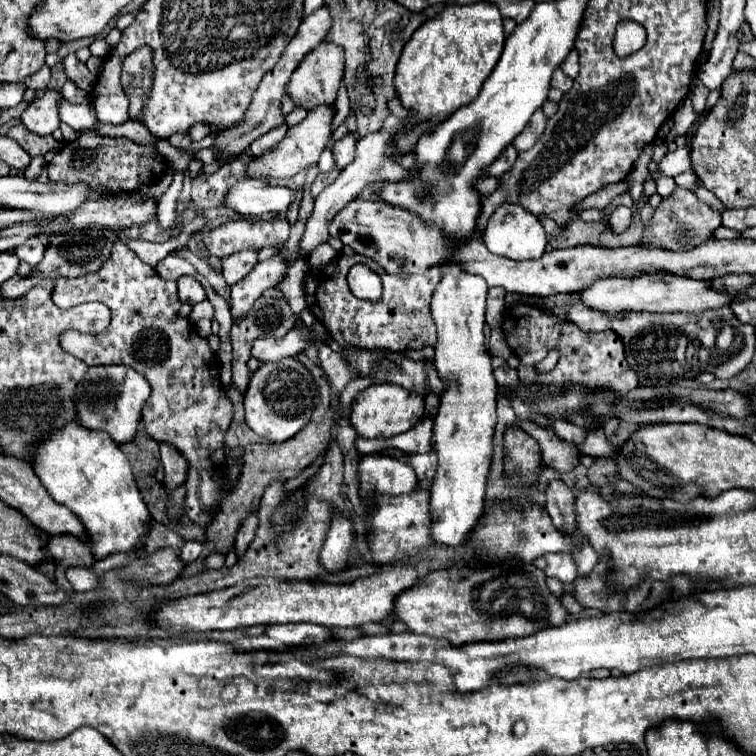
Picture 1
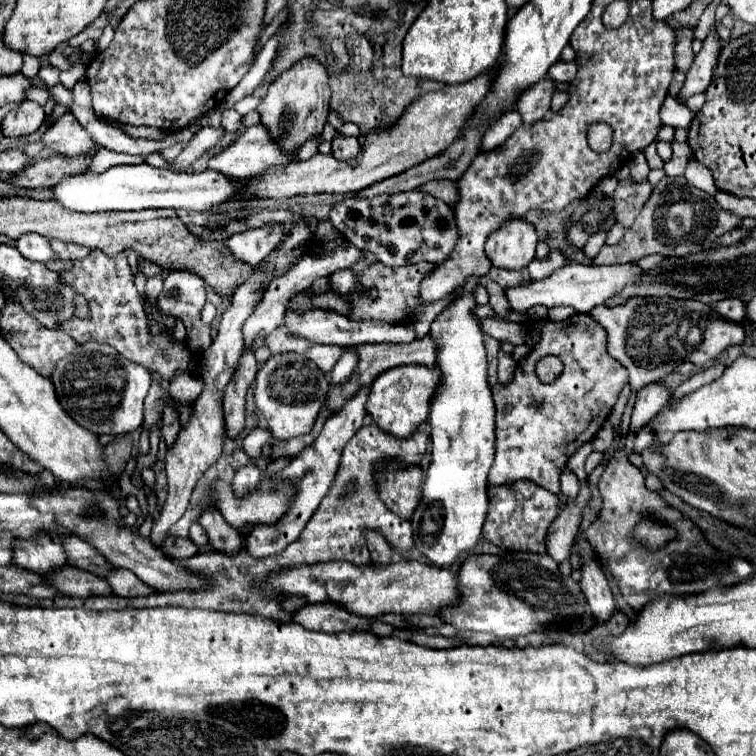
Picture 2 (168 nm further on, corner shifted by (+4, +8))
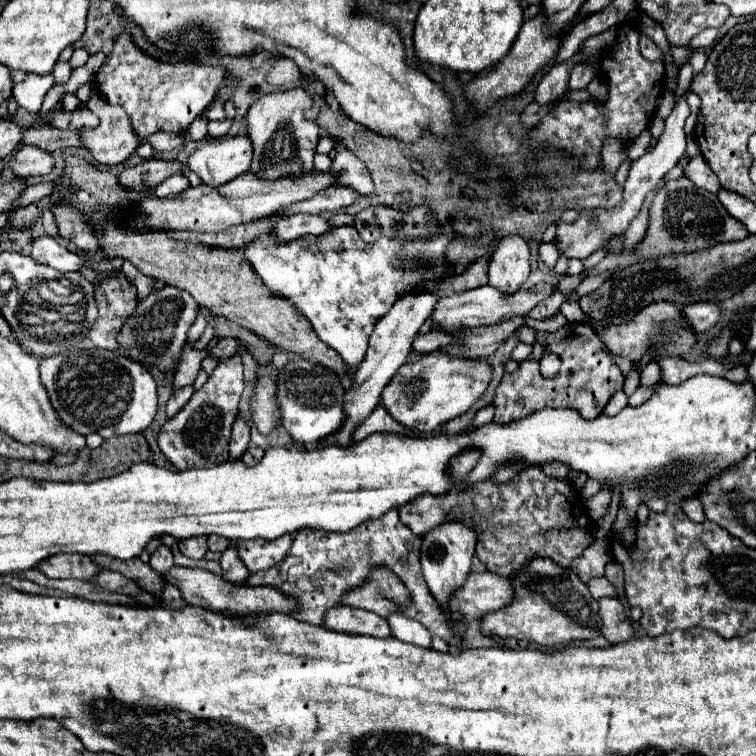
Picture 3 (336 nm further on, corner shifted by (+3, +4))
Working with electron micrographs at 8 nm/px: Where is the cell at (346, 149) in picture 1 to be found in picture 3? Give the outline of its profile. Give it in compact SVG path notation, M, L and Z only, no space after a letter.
M340 148L336 158L332 160L332 170L340 176L340 184L354 188L358 194L368 196L374 192L374 184L370 180L370 172L354 152L348 152L348 148Z

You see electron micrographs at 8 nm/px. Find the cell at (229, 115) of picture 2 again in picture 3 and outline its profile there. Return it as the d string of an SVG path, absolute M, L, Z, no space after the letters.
M216 98L212 104L210 104L210 108L206 110L206 118L208 120L218 120L218 122L222 122L222 120L226 120L226 114L224 114L224 106L222 106L222 102Z

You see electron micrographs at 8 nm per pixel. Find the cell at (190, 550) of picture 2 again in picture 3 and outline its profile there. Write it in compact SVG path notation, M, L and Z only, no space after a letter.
M192 536L188 540L180 540L178 548L188 558L204 558L206 554L206 536Z

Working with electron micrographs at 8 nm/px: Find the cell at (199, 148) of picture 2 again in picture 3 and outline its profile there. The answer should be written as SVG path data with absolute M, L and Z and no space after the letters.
M150 158L144 160L140 166L120 172L118 180L124 188L130 188L130 180L134 180L134 184L160 184L172 174L184 174L184 164L168 158Z

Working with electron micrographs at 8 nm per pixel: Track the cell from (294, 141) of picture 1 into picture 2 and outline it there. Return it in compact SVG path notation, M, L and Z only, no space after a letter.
M261 124L245 128L237 138L217 156L207 162L209 170L221 172L231 180L245 180L247 176L257 176L271 166L285 166L293 160L291 154L281 152L277 144L269 138Z

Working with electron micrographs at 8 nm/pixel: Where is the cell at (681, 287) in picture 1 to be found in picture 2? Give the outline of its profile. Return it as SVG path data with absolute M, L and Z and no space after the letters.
M567 264L547 276L545 280L531 280L527 286L513 286L505 290L511 310L527 312L531 306L543 304L547 308L555 306L573 306L577 312L589 312L599 304L605 304L607 298L613 298L623 290L625 284L637 282L641 270L633 264L615 264L615 266L583 266L583 264Z

